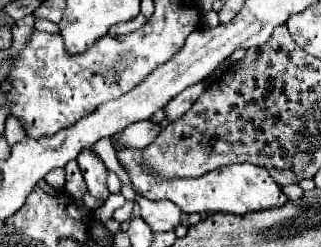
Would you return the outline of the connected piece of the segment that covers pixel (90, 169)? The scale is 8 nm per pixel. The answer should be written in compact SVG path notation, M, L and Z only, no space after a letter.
M83 151L79 157L77 157L77 163L79 163L79 169L85 177L85 183L87 183L87 191L103 205L109 197L109 191L107 191L107 169L103 165L103 161L93 155L93 151Z

